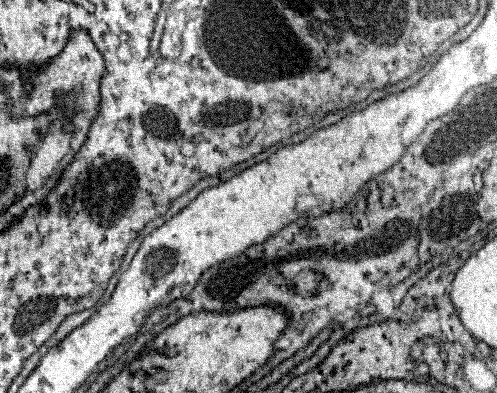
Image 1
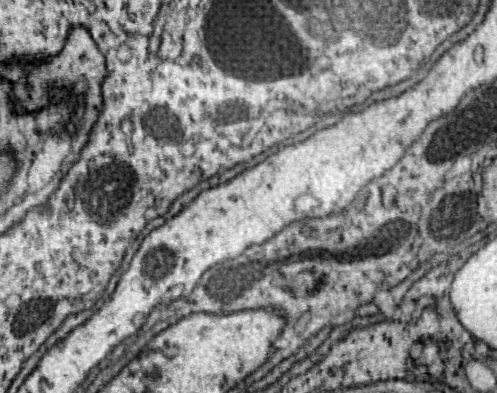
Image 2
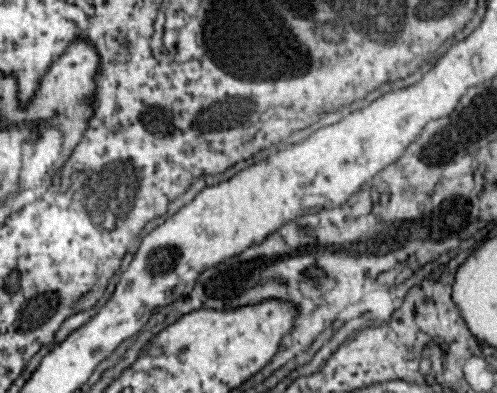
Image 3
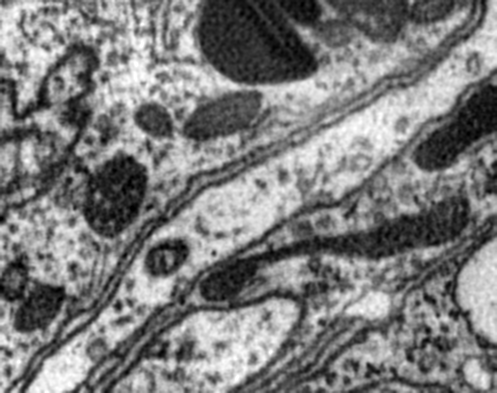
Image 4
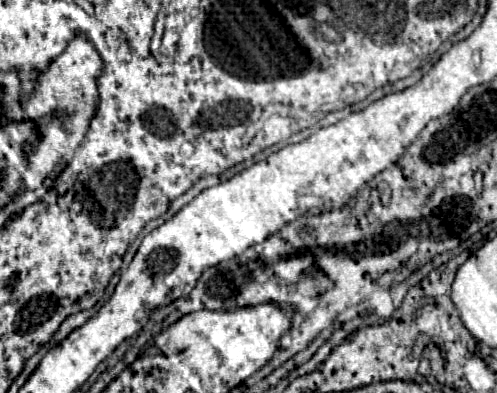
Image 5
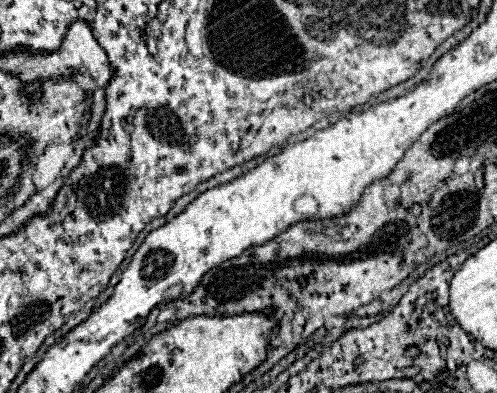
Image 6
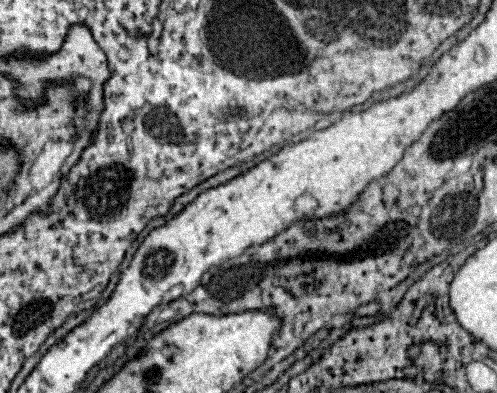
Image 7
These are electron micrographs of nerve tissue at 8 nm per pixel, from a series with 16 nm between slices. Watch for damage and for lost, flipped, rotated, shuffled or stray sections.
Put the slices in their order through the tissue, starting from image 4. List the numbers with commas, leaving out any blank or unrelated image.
4, 3, 5, 1, 2, 7, 6

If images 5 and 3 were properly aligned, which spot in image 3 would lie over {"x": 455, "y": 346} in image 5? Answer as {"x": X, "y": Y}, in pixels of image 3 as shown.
{"x": 455, "y": 346}

